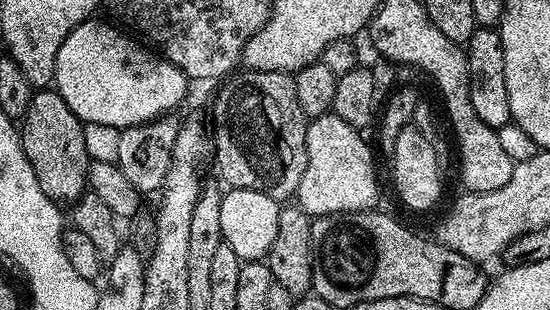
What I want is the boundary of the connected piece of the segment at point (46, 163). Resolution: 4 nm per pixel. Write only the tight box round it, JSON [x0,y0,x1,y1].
[18,88,90,207]

